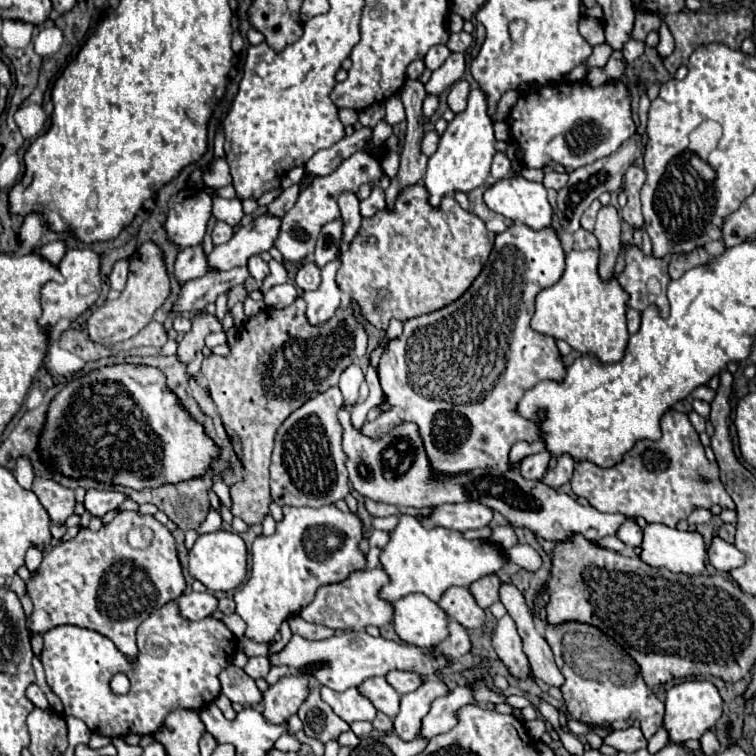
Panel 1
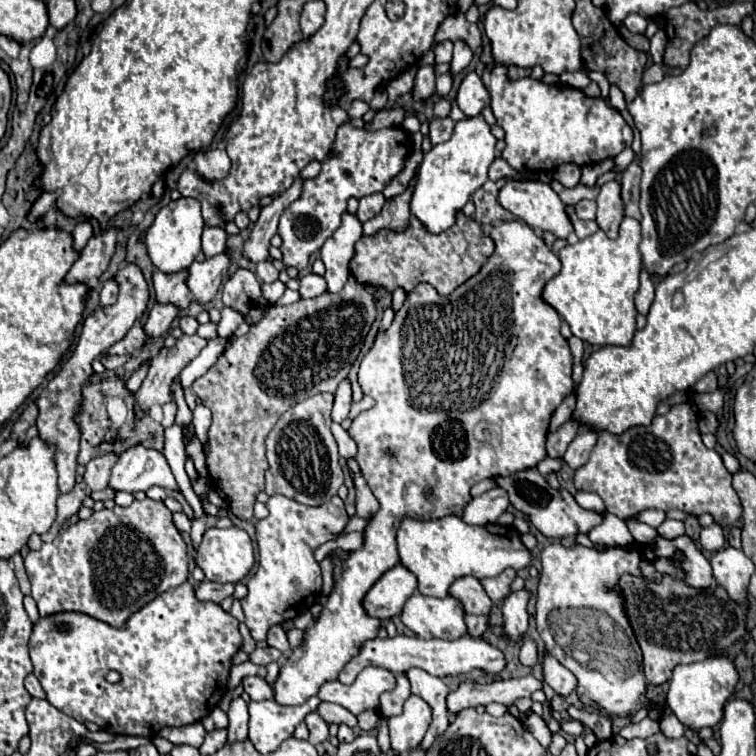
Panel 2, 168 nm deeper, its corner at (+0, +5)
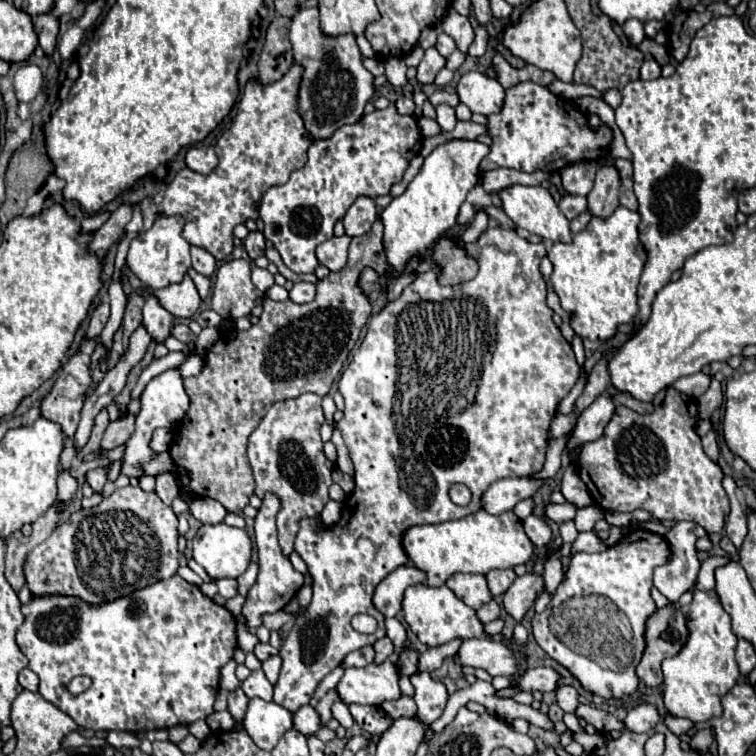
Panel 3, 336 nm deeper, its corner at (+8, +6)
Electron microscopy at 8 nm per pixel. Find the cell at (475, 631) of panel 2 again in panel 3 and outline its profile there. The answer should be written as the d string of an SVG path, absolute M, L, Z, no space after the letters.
M491 600L491 602L483 604L483 606L477 610L477 614L479 614L479 620L481 620L481 622L491 622L491 620L499 618L499 614L501 614L501 604L497 604L495 600Z

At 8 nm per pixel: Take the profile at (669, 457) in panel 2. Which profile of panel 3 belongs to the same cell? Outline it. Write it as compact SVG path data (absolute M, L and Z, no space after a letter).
M667 388L663 404L659 404L651 414L637 414L627 406L617 406L611 422L607 424L603 436L595 442L583 446L579 458L579 478L585 482L593 502L611 512L633 512L637 508L647 510L657 520L689 520L703 526L709 534L721 532L725 526L725 516L729 514L729 498L721 486L723 472L719 464L711 462L703 452L701 438L695 432L695 400Z

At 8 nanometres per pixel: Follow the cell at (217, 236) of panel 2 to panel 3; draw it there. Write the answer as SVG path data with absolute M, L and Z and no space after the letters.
M191 246L191 260L193 260L193 270L195 272L211 278L211 274L215 272L217 262L215 262L215 258L207 250L197 248L197 246Z

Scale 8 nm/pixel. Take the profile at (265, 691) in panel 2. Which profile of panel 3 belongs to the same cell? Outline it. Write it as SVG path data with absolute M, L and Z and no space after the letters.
M261 668L255 670L255 672L251 672L251 676L245 682L241 682L241 688L247 694L247 698L255 698L257 696L257 698L261 698L265 702L273 700L273 686L265 678L265 674L263 674Z

